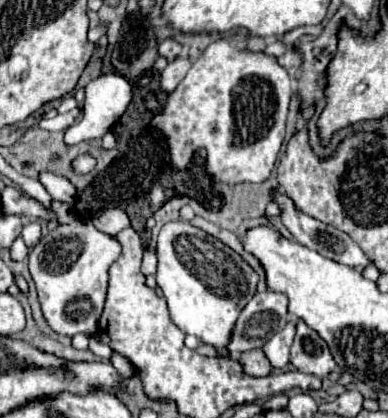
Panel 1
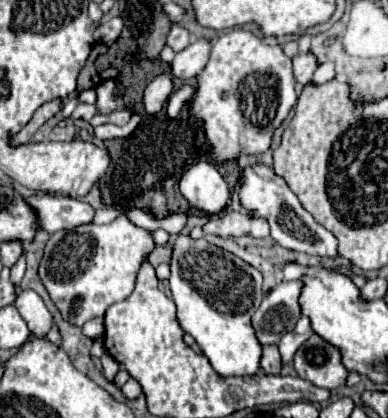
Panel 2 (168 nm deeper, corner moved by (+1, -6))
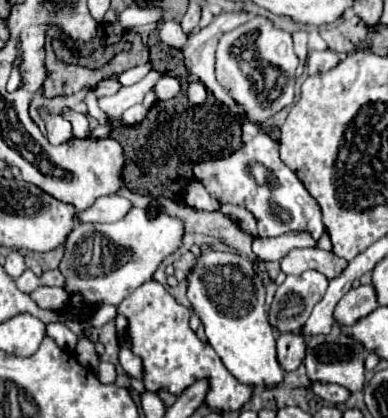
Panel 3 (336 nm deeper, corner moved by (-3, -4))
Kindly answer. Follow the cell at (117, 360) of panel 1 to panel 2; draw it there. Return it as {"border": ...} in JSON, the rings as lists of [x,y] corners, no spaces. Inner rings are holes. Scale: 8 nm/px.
{"border":[[[129,380],[125,386],[121,386],[121,392],[123,392],[123,396],[125,398],[129,398],[129,400],[135,400],[135,398],[139,398],[141,396],[141,386],[137,384],[137,380]]]}

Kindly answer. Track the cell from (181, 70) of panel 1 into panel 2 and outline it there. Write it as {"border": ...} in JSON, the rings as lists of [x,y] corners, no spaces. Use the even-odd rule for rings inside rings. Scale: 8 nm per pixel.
{"border":[[[199,38],[197,42],[189,44],[185,50],[177,52],[175,60],[171,62],[173,76],[181,80],[197,78],[209,60],[209,52],[211,52],[211,42],[205,38]]]}

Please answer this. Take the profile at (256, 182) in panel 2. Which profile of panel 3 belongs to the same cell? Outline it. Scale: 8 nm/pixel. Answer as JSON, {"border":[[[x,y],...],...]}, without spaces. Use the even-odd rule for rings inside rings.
{"border":[[[257,134],[229,158],[199,162],[195,166],[195,176],[197,178],[201,176],[203,186],[219,204],[245,206],[245,210],[249,210],[257,220],[257,230],[261,238],[273,238],[277,234],[287,234],[289,230],[293,232],[309,230],[309,234],[315,240],[319,240],[321,234],[325,234],[319,206],[315,214],[315,204],[317,204],[315,198],[305,190],[295,172],[281,162],[279,144],[271,140],[267,134]],[[255,168],[261,168],[261,174],[255,174]],[[265,174],[271,174],[277,180],[275,188],[265,184]]]}

